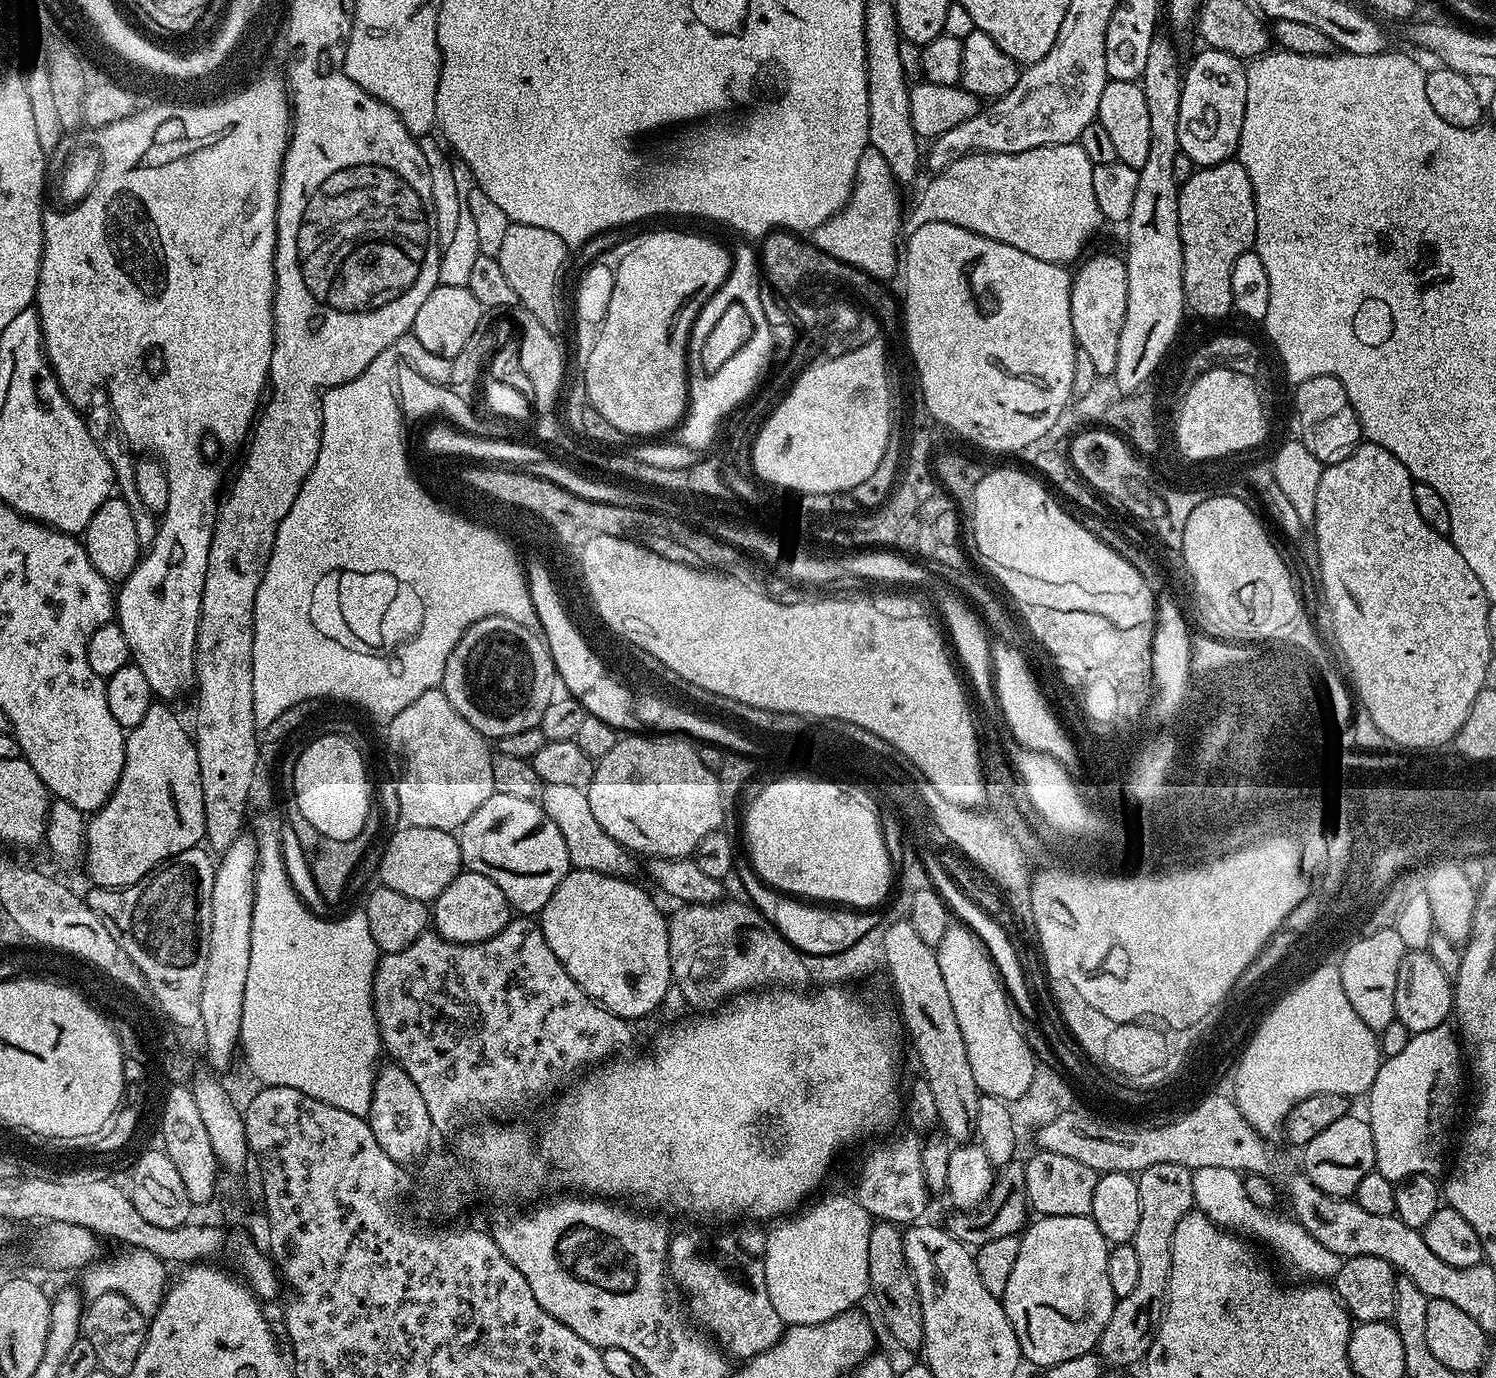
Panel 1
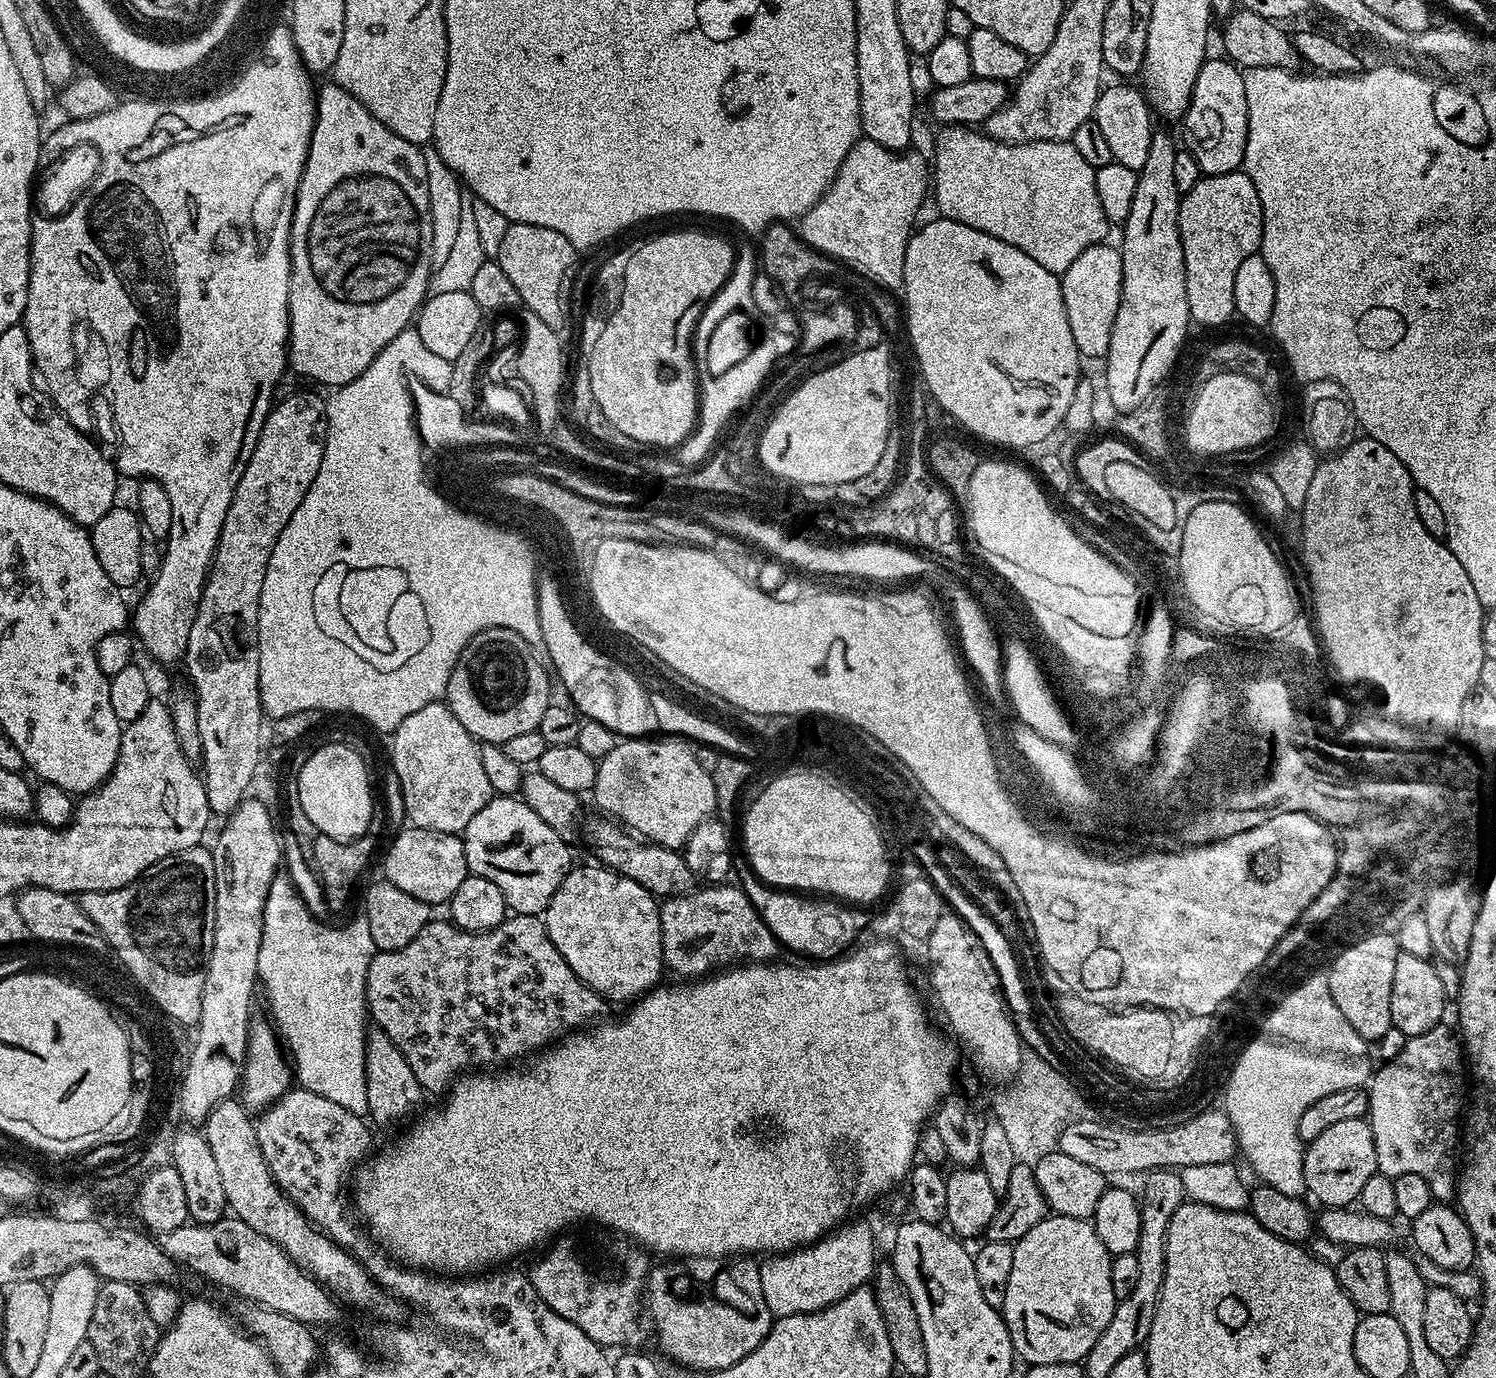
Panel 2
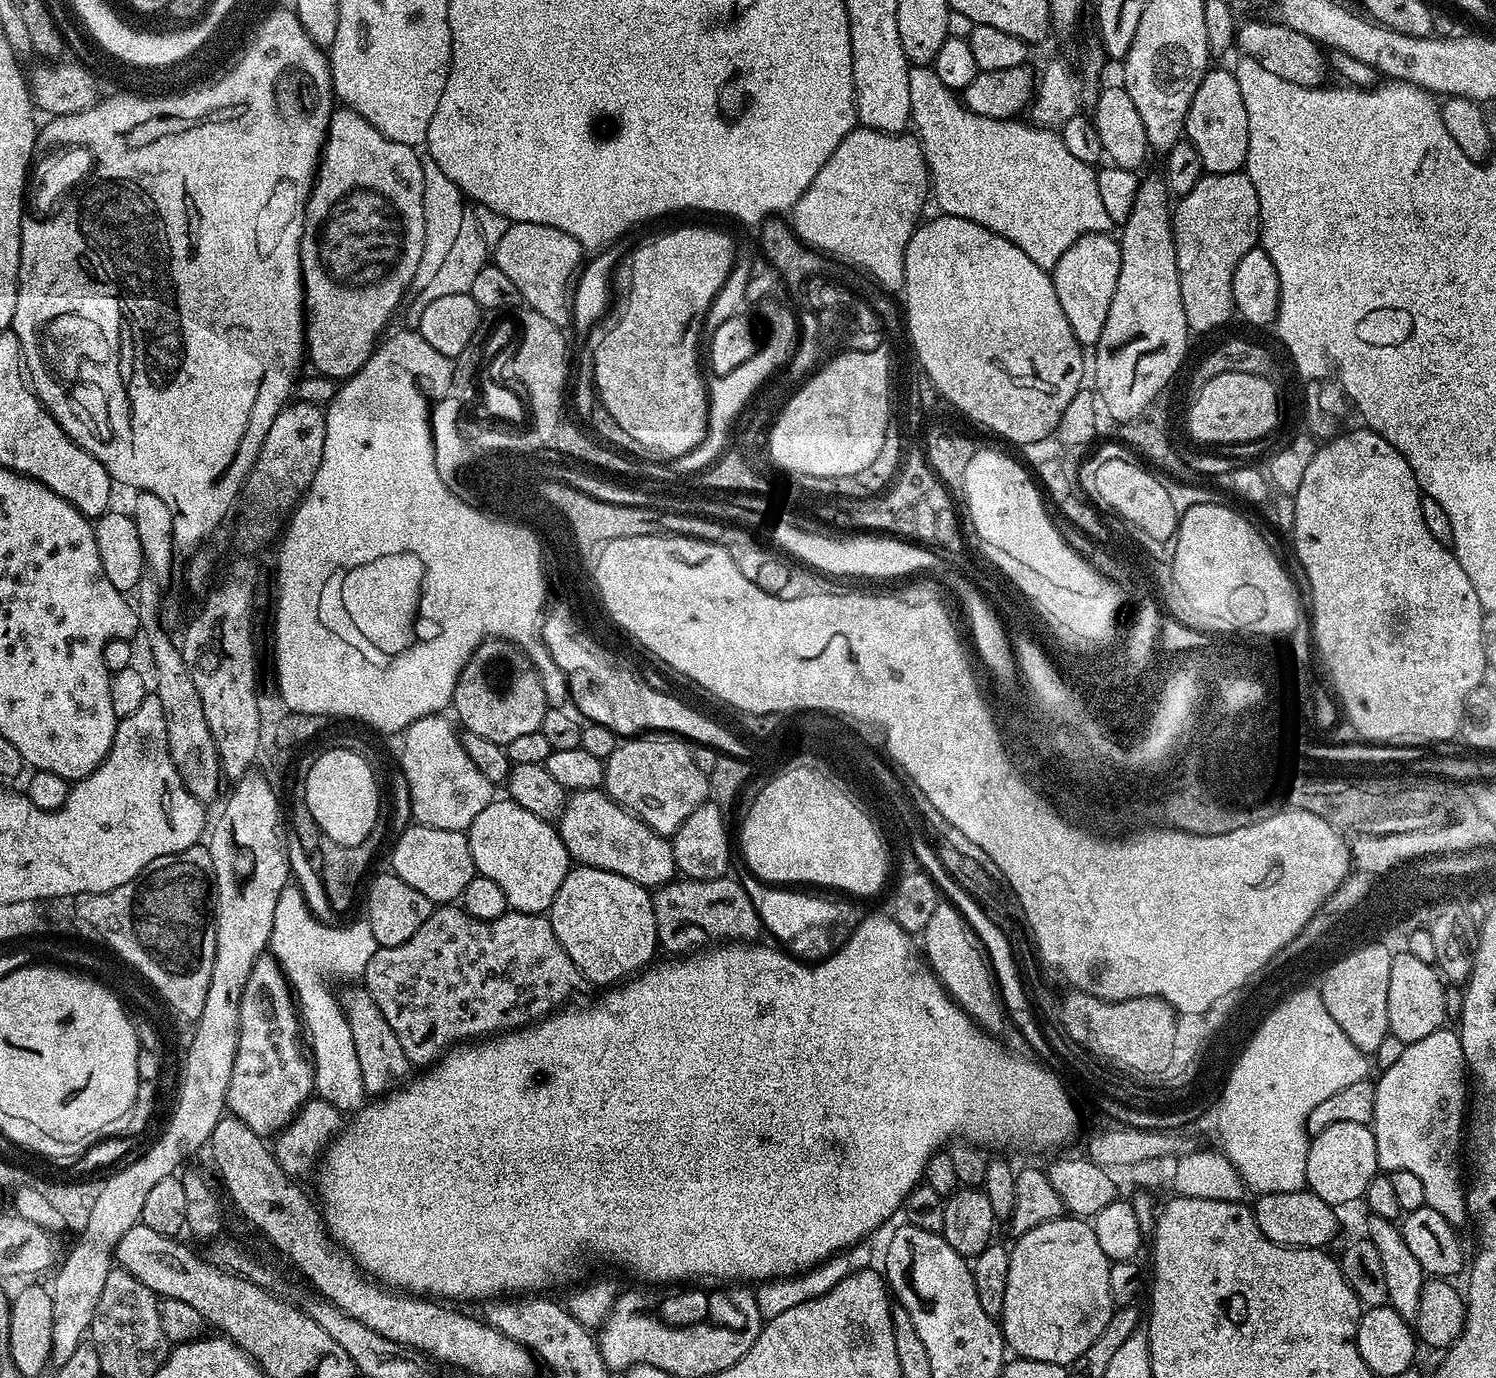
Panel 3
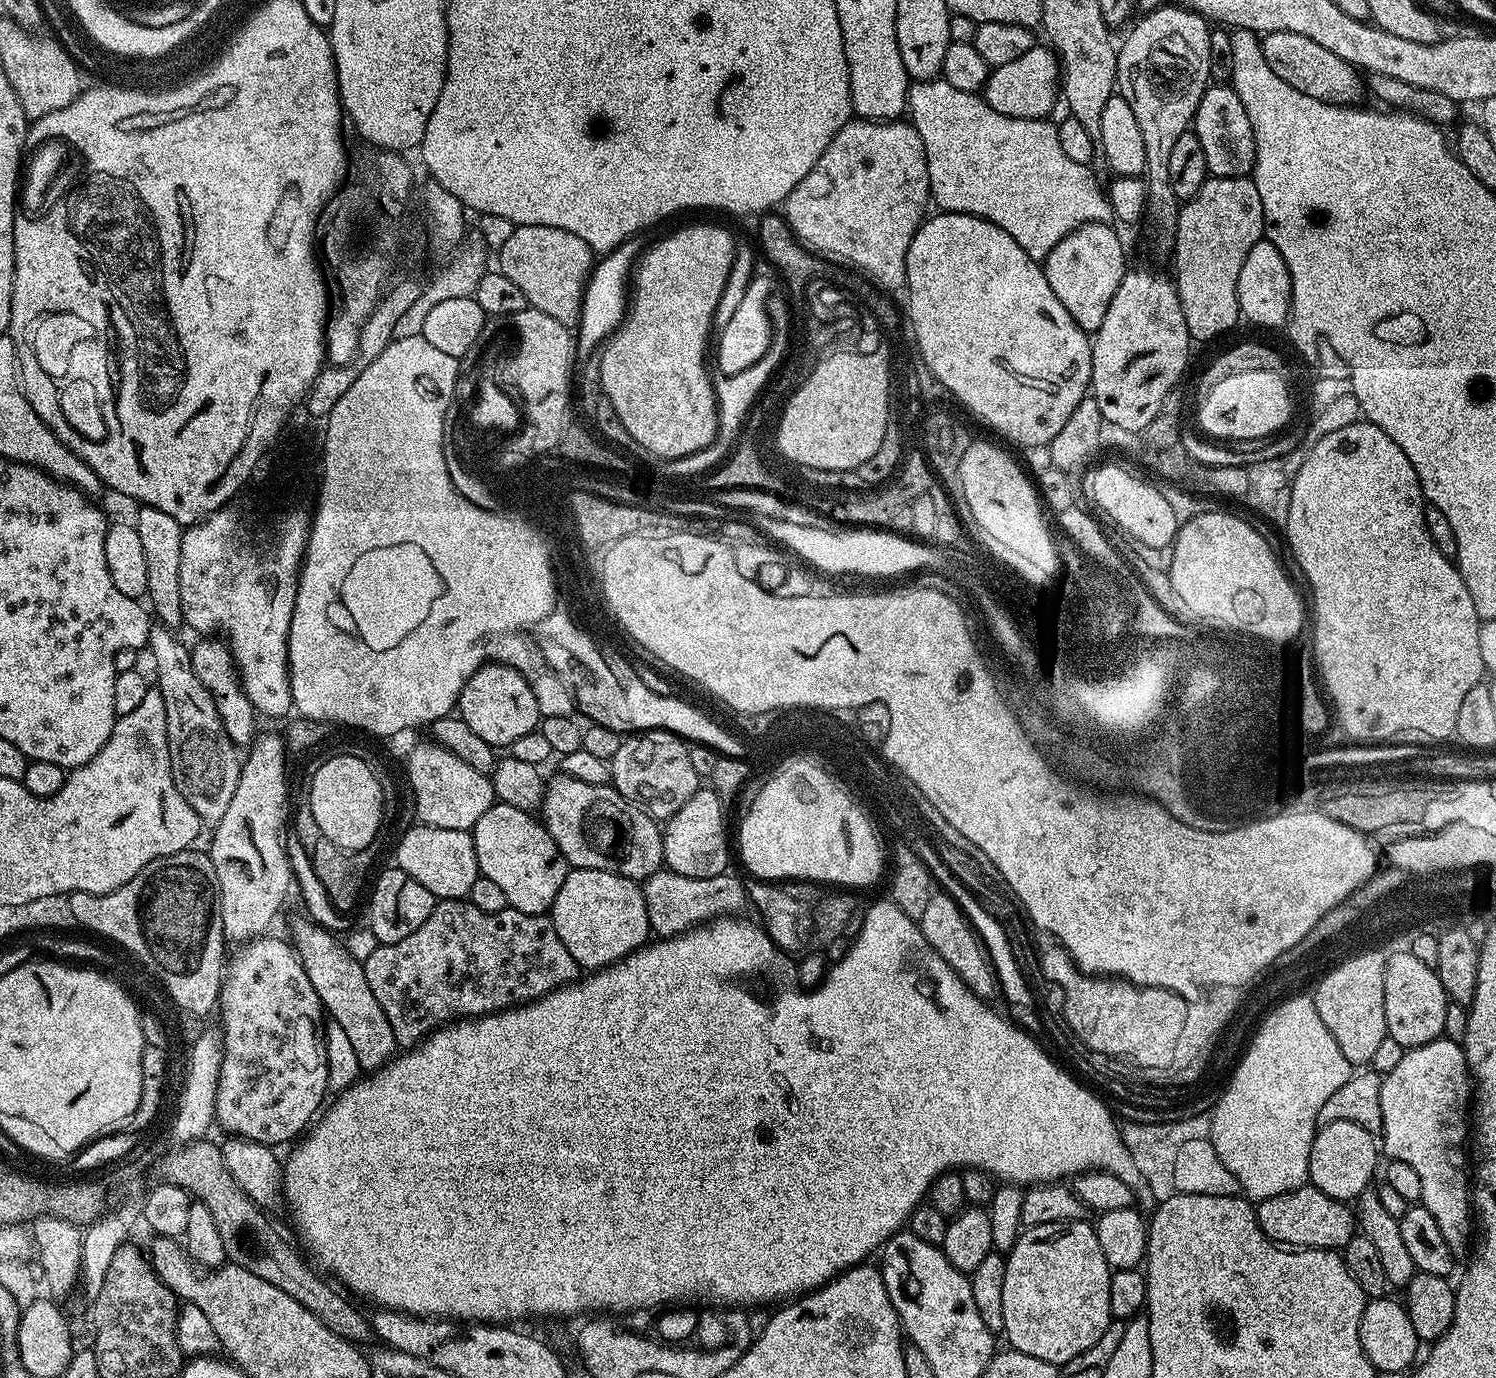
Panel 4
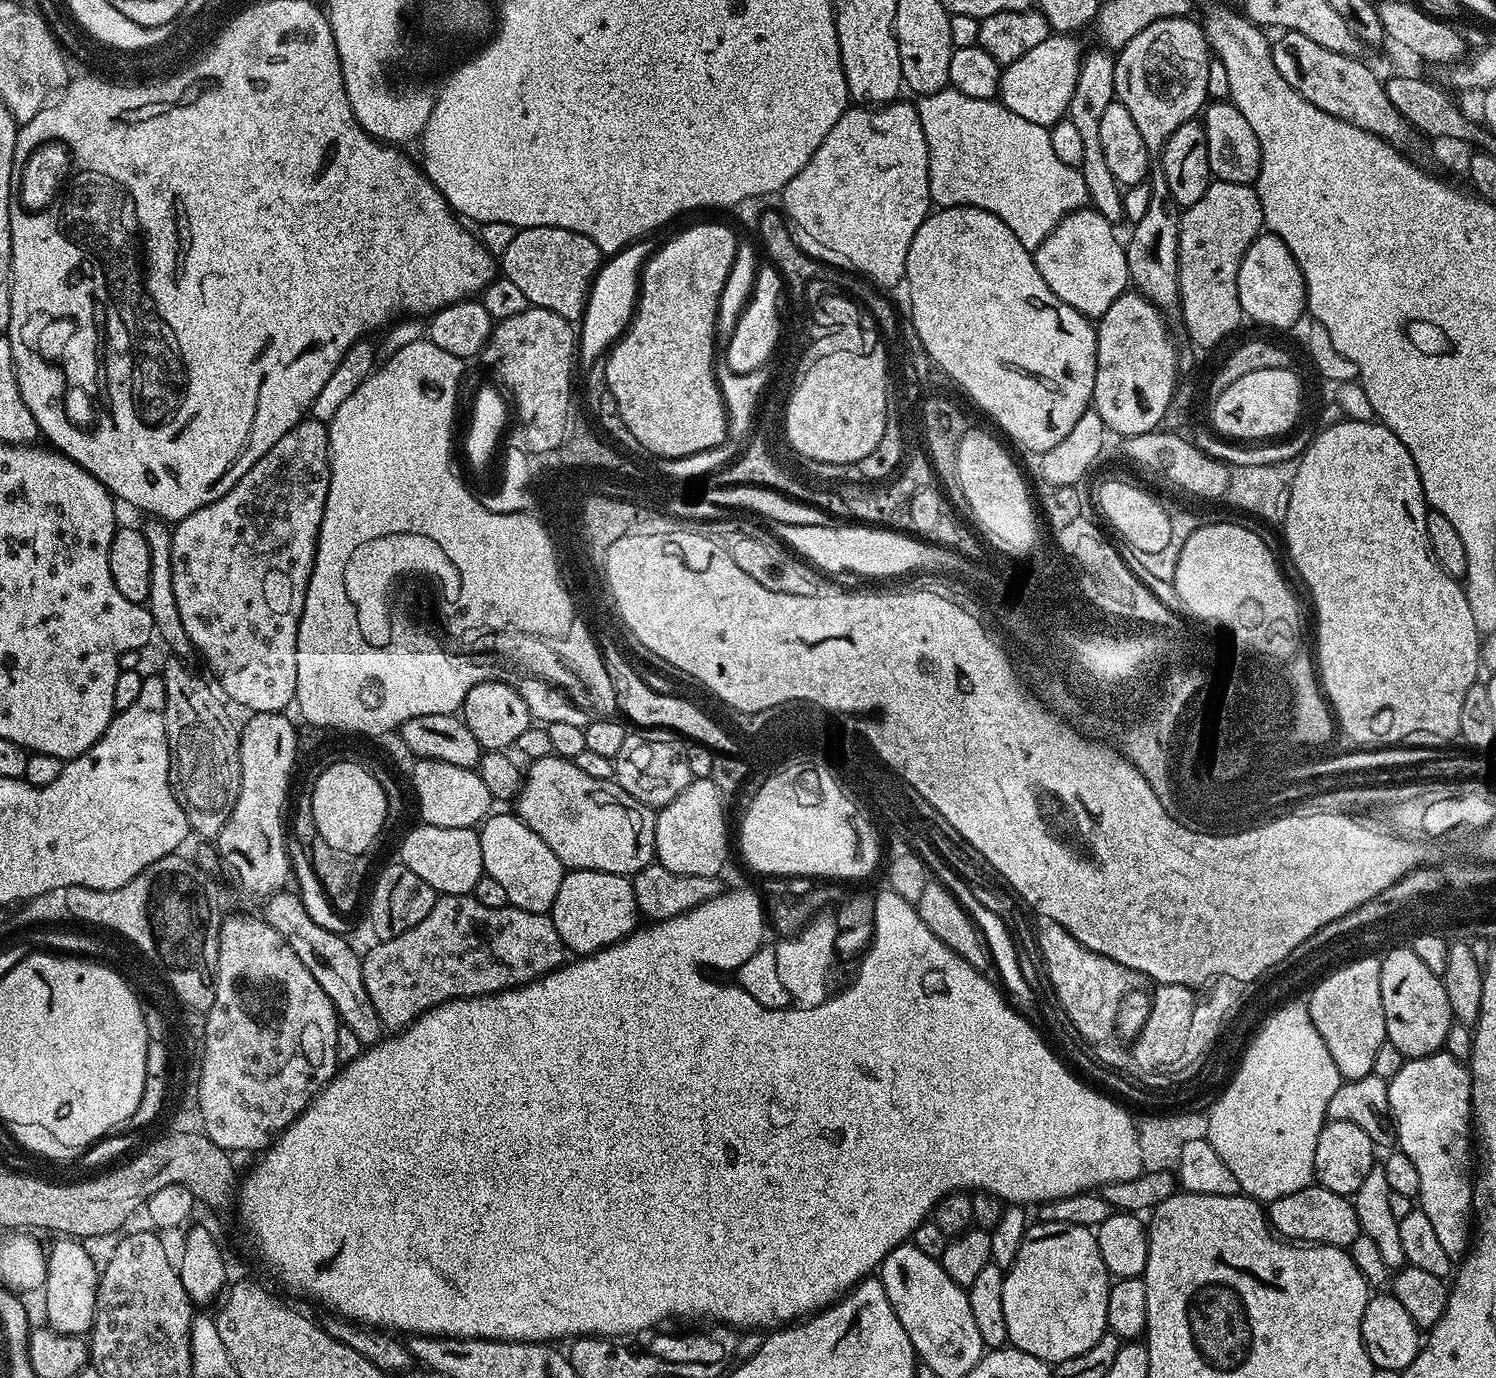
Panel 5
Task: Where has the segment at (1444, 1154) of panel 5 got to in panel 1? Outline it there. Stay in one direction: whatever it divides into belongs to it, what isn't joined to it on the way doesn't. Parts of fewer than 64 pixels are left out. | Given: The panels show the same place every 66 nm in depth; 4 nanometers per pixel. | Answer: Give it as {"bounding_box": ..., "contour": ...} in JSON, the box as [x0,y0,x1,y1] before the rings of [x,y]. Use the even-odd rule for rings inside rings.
{"bounding_box":[1366,1022,1462,1182],"contour":[[[1445,1022],[1434,1026],[1434,1030],[1411,1033],[1406,1047],[1381,1063],[1366,1093],[1366,1119],[1372,1128],[1376,1147],[1375,1171],[1393,1182],[1423,1172],[1440,1174],[1440,1171],[1445,1171],[1444,1151],[1448,1148],[1448,1131],[1452,1128],[1452,1119],[1456,1116],[1456,1099],[1460,1096],[1460,1064],[1462,1068],[1462,1044],[1453,1025],[1452,1028],[1450,1025]]]}

